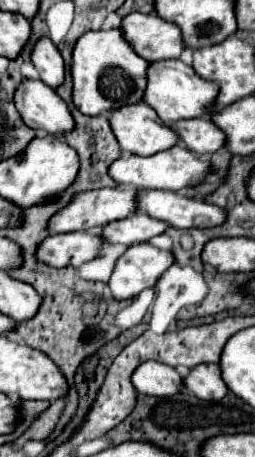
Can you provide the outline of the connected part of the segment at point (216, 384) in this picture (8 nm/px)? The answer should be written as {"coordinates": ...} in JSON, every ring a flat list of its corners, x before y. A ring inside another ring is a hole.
{"coordinates":[[200,364,192,368,184,378,184,388,194,396,200,396,200,400,222,400,228,392,220,378,218,364]]}

